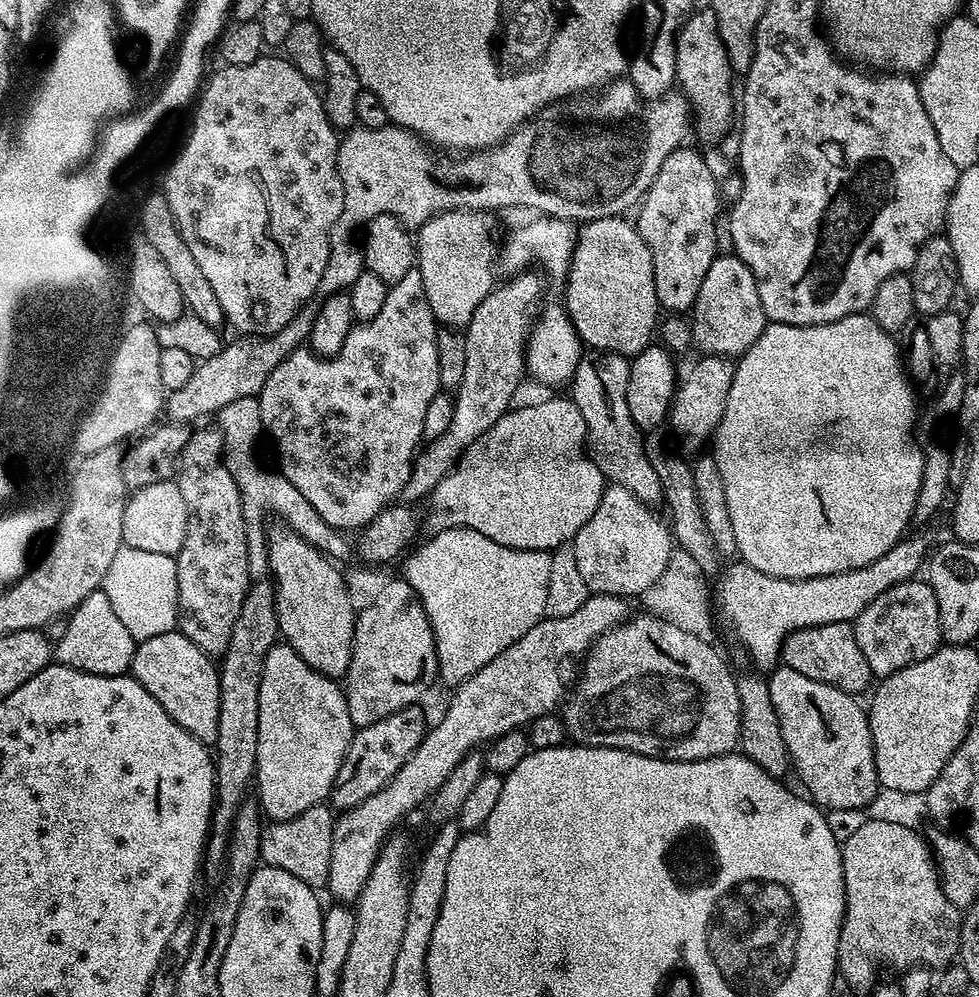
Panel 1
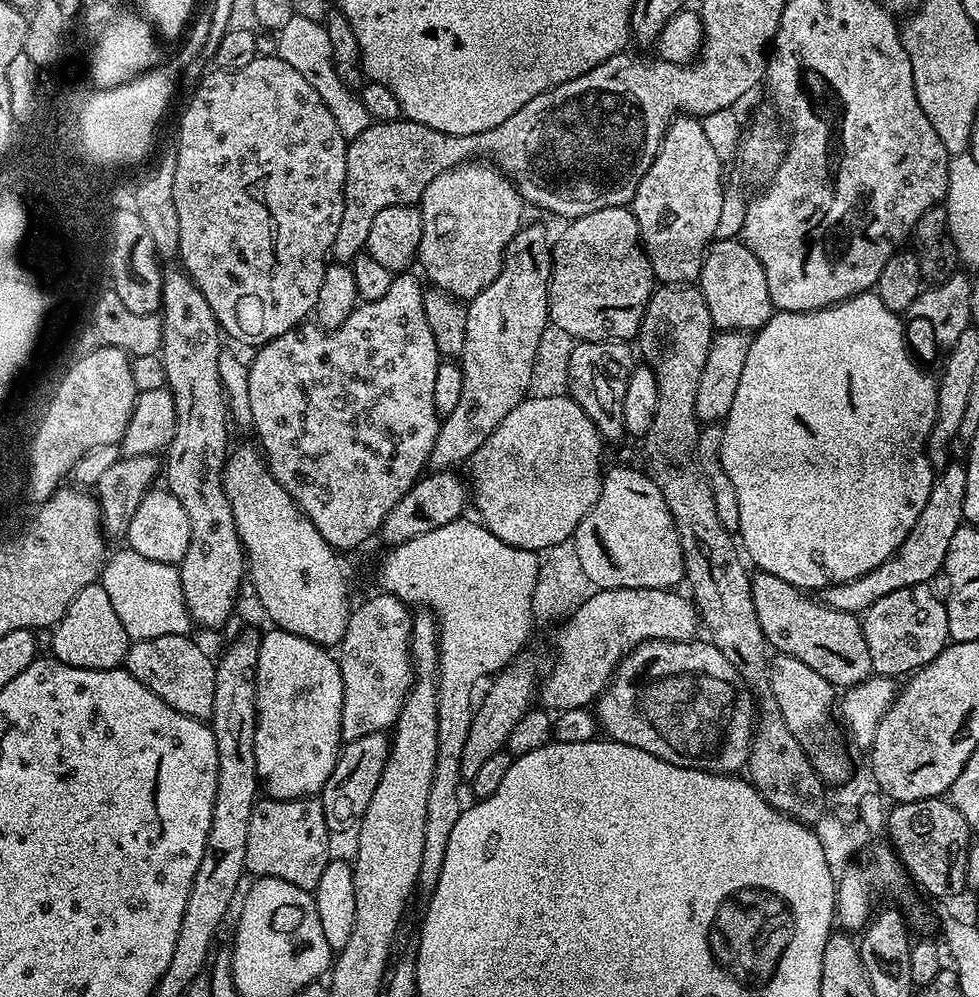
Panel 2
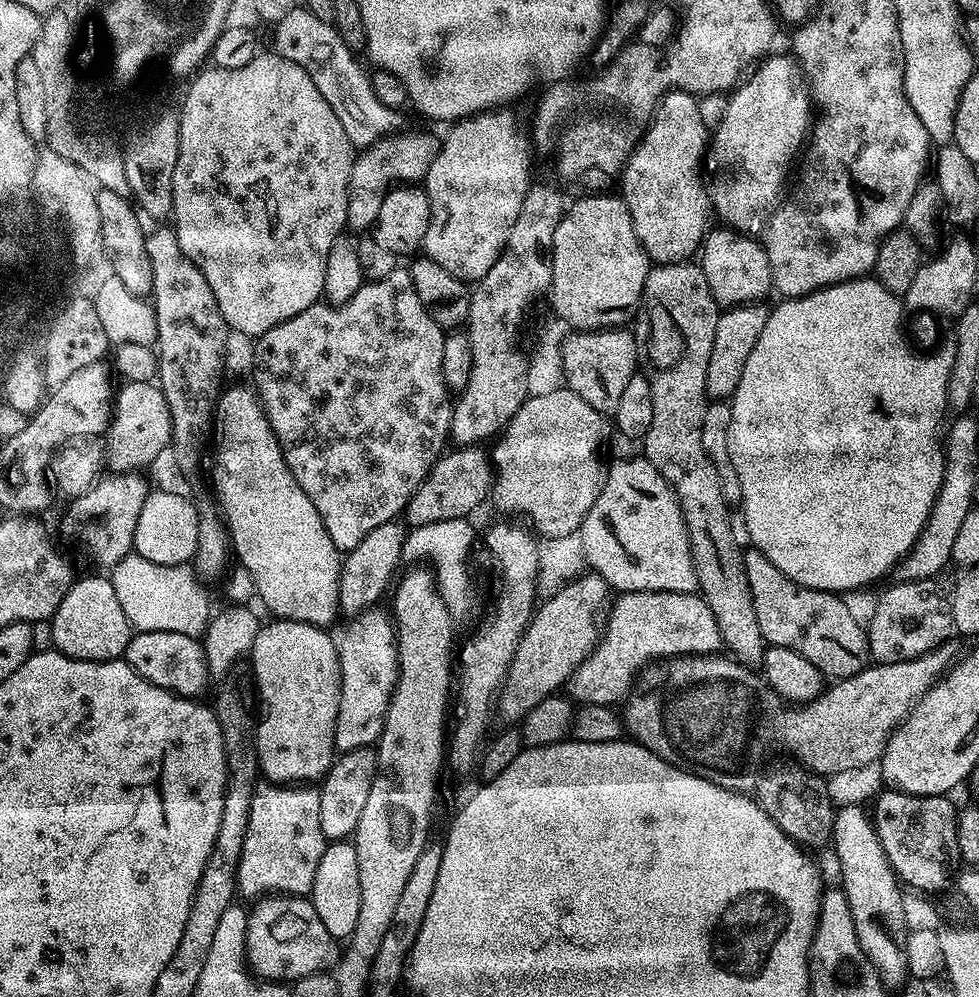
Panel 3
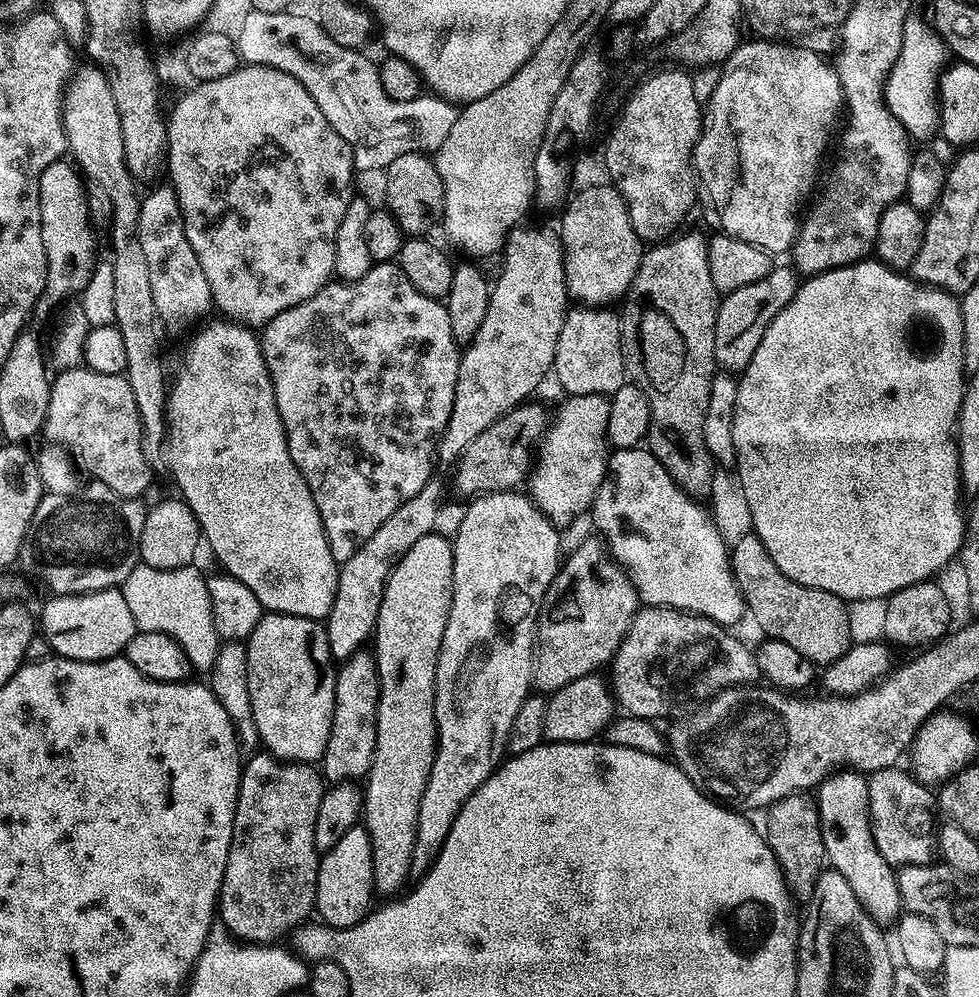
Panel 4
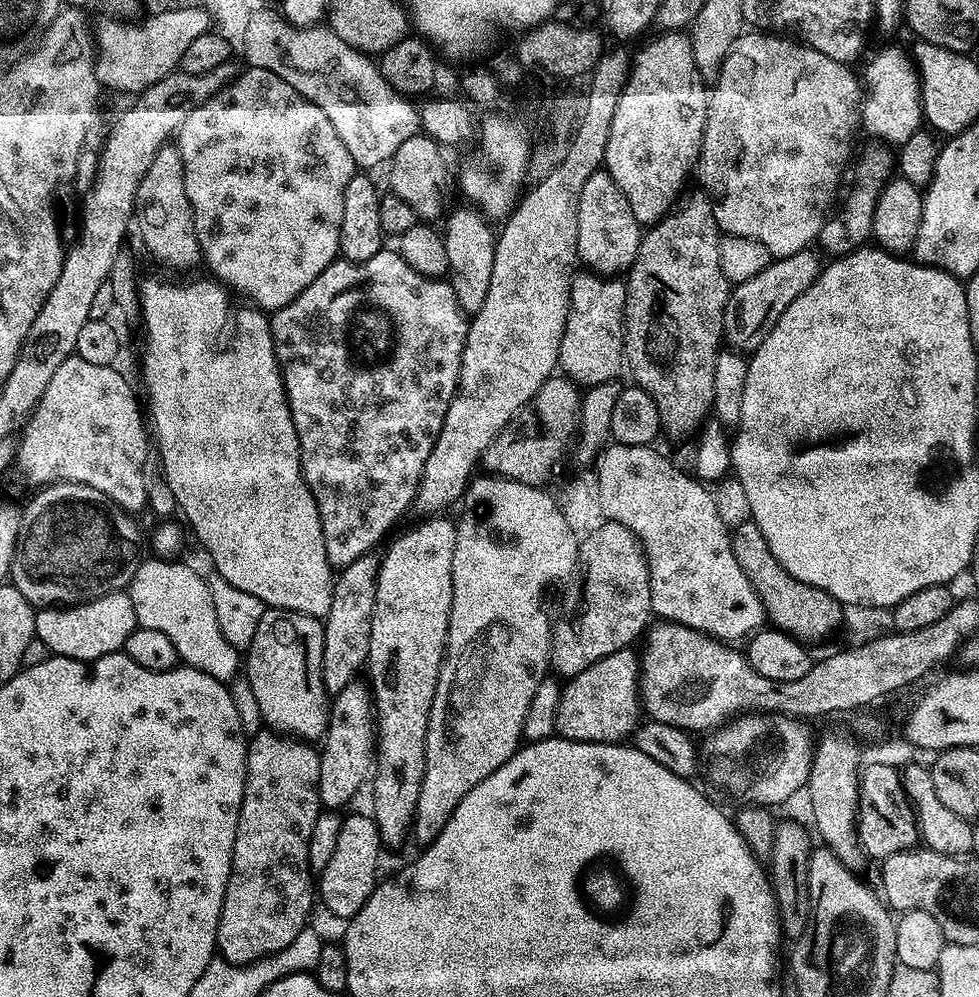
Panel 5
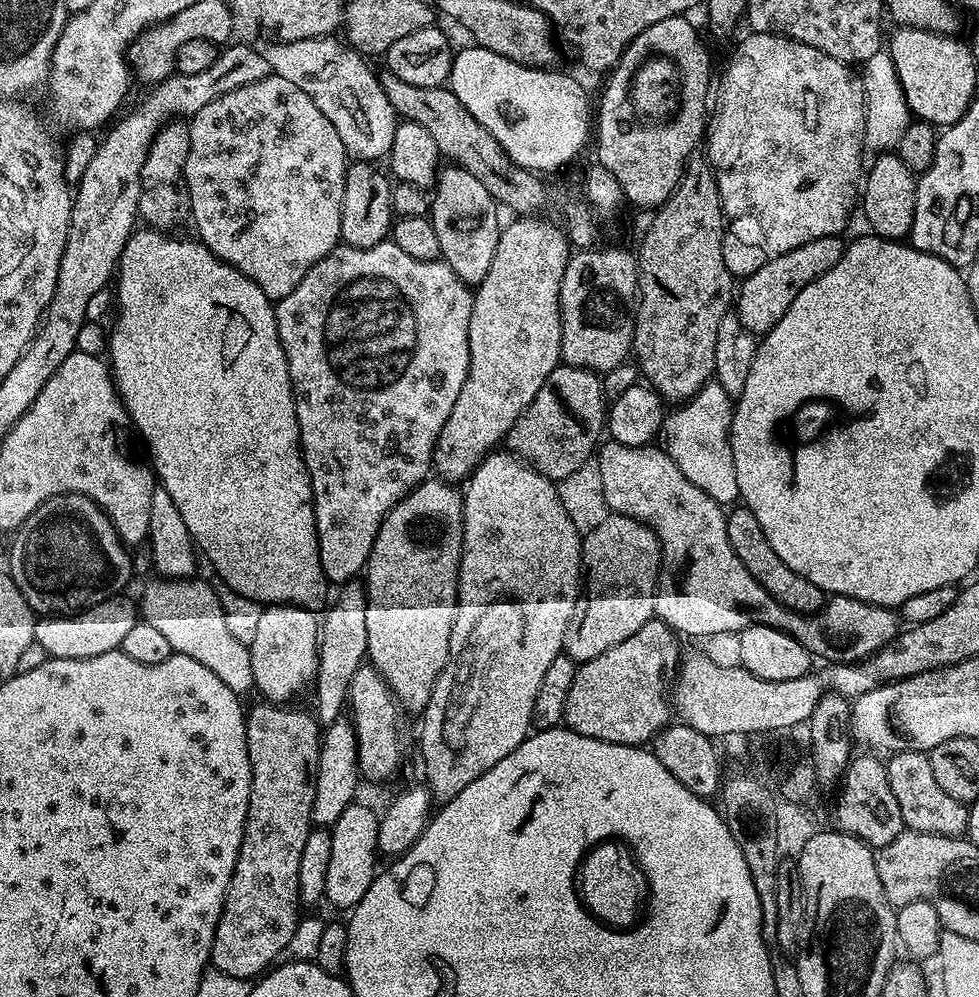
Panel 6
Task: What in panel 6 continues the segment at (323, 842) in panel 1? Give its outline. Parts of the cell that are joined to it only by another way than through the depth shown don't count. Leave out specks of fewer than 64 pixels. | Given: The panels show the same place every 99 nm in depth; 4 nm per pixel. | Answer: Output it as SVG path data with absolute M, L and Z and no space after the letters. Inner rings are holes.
M288 702L259 703L253 708L249 707L246 712L246 746L250 754L252 775L250 802L238 862L226 890L210 957L211 967L215 971L247 981L267 973L270 965L283 957L286 942L294 938L294 930L302 919L298 865L302 859L302 849L306 846L306 838L314 830L312 807L322 739L321 725L311 711L291 708Z

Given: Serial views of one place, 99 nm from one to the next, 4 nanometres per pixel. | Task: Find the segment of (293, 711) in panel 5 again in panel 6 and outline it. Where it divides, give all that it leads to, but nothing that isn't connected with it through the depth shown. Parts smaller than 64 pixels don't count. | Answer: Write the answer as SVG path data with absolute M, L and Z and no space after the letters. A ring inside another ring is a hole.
M278 604L264 608L258 621L254 642L248 645L250 667L254 669L254 688L268 702L284 702L299 688L313 683L318 670L320 653L320 624L315 611L291 604Z

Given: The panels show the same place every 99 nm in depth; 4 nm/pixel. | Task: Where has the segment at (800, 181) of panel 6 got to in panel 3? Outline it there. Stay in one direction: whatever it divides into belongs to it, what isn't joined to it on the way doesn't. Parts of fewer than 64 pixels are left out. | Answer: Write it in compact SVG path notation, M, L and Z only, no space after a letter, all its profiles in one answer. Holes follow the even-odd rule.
M769 55L751 69L748 81L745 79L727 97L728 105L722 118L715 124L710 136L710 159L706 168L712 171L712 180L707 181L708 202L721 225L753 238L759 237L768 227L769 219L781 203L784 183L788 171L796 160L804 140L809 139L810 125L814 120L814 100L810 95L810 84L803 68L791 55Z

